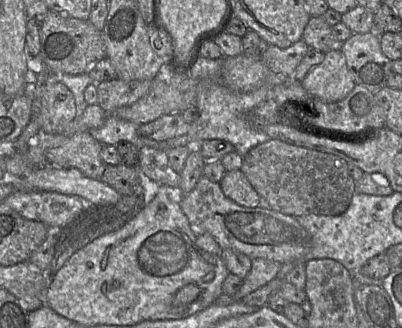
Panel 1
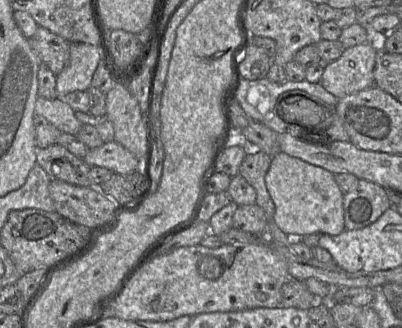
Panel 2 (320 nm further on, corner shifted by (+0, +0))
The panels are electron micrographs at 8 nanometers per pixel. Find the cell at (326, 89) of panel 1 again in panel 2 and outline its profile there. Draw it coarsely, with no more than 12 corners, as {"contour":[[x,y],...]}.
{"contour":[[370,43],[325,65],[320,84],[337,99],[374,86]]}

